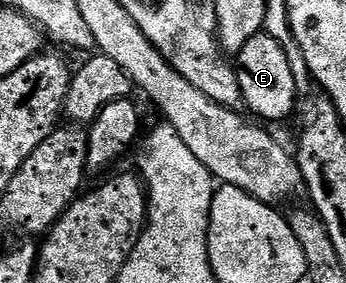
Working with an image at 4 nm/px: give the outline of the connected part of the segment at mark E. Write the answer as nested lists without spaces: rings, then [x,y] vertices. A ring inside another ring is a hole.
[[[260,31],[241,47],[235,65],[237,83],[241,87],[243,105],[251,108],[258,120],[283,121],[295,109],[297,90],[293,79],[293,67],[289,67],[289,55],[281,51],[281,43],[273,39],[266,31]]]

